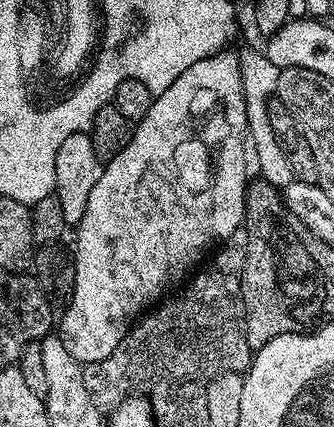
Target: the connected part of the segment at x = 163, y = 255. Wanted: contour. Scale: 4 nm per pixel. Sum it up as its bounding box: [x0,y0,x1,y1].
[61,52,249,365]

